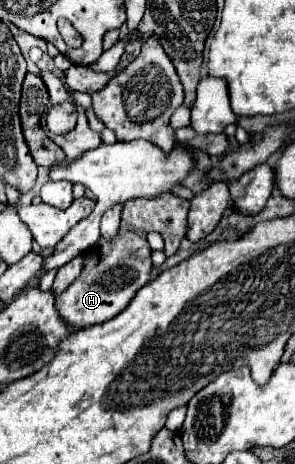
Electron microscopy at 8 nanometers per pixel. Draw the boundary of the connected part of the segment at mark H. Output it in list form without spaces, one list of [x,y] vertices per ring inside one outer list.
[[[121,228],[111,240],[99,238],[93,246],[83,252],[83,270],[79,278],[55,298],[59,316],[73,328],[101,324],[111,320],[115,314],[125,310],[131,298],[149,282],[151,276],[151,246],[143,234]]]

